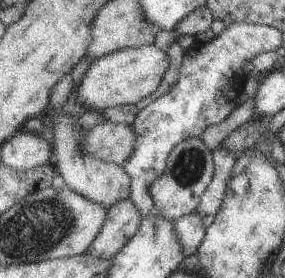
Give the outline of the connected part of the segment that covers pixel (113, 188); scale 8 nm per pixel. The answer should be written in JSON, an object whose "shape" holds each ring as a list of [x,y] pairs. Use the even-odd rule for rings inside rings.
{"shape":[[[67,73],[63,76],[50,94],[48,114],[52,119],[51,124],[54,128],[52,163],[57,174],[61,174],[64,178],[67,187],[109,208],[120,200],[130,198],[131,177],[122,166],[98,159],[82,149],[83,129],[77,126],[77,117],[65,110],[65,104],[67,104],[67,100],[71,96],[73,84],[75,84],[71,75]]]}

